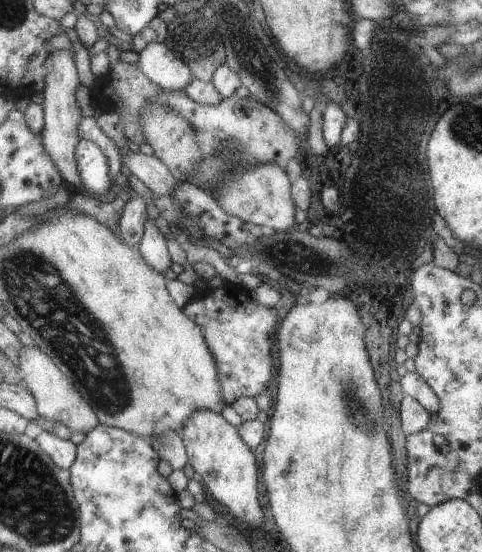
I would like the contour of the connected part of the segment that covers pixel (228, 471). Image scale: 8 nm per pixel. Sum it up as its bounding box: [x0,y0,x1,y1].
[178,411,262,525]

